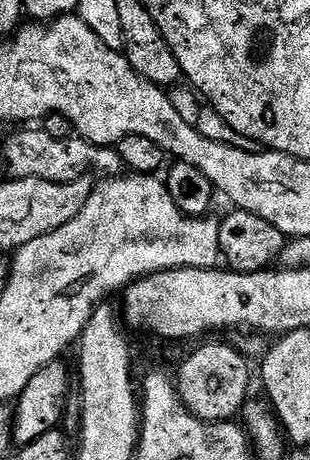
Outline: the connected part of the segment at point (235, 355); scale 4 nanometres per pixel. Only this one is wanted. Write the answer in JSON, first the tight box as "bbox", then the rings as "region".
{"bbox":[175,345,250,421],"region":[[[201,345],[182,363],[181,370],[175,373],[177,394],[190,413],[200,421],[232,421],[242,412],[250,396],[248,364],[250,362],[240,348]]]}

